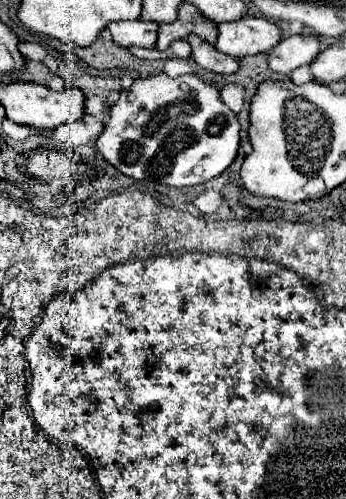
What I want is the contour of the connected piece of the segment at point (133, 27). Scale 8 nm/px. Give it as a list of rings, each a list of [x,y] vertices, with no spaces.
[[[113,22],[107,26],[107,34],[111,34],[115,44],[121,44],[125,48],[129,46],[143,46],[153,48],[157,42],[157,30],[159,24],[155,22]]]

